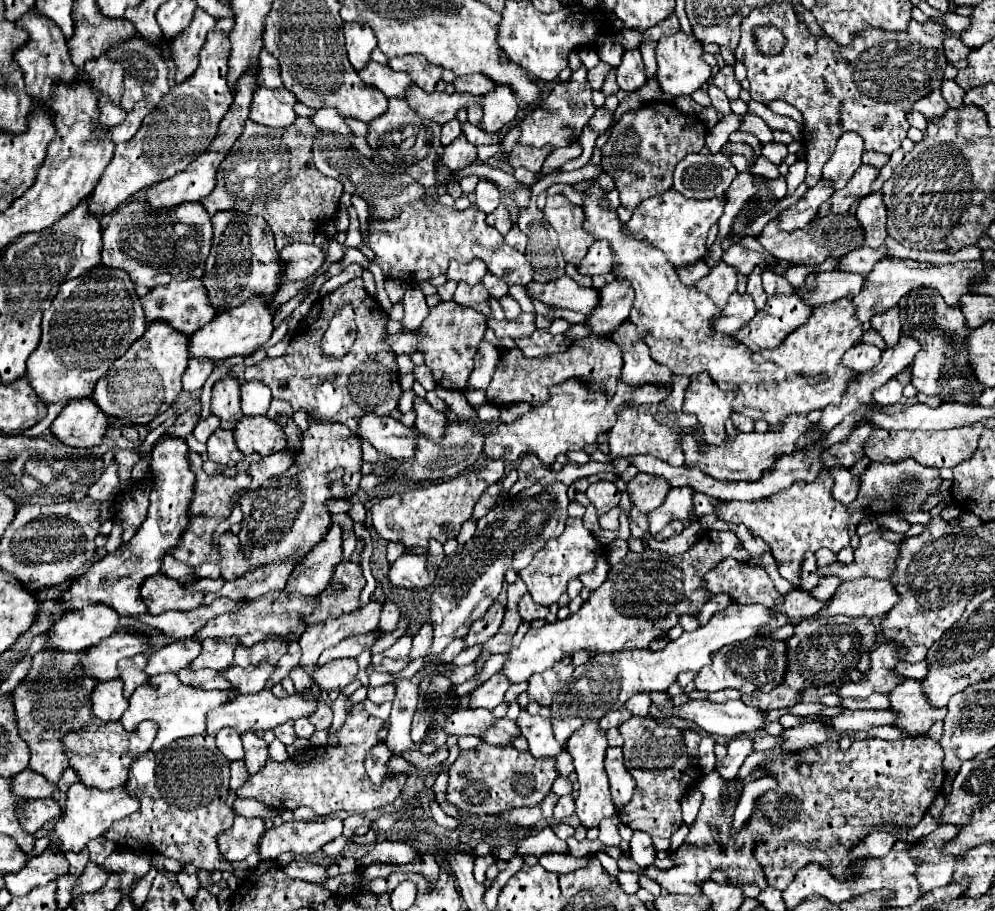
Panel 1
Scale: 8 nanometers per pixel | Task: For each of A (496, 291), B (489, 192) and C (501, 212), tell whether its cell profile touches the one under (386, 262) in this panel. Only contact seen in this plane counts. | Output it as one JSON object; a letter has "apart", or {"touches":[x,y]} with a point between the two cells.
{"A":{"touches":[499,278]},"B":{"touches":[479,208]},"C":{"touches":[493,226]}}

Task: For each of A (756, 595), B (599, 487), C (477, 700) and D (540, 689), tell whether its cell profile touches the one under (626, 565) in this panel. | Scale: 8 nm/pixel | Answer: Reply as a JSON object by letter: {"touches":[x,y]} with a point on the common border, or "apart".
{"A":{"touches":[717,564]},"B":"apart","C":{"touches":[506,676]},"D":{"touches":[540,672]}}

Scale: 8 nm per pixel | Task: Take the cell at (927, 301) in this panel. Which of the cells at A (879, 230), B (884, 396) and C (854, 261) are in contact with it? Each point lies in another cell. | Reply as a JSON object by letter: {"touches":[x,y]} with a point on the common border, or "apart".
{"A":"apart","B":{"touches":[910,375]},"C":"apart"}

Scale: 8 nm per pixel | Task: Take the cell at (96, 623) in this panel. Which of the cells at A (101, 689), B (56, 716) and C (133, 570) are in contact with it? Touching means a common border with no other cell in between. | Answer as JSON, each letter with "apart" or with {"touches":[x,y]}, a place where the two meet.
{"A":"apart","B":{"touches":[65,650]},"C":{"touches":[95,602]}}

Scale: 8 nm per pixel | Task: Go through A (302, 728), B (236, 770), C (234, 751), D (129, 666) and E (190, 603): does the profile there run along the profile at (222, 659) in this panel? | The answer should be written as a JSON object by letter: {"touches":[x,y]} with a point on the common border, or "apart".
{"A":"apart","B":"apart","C":"apart","D":"apart","E":"apart"}

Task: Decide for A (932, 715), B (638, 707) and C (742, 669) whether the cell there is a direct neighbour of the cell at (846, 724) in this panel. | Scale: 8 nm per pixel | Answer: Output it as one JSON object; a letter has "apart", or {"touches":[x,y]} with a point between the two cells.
{"A":{"touches":[897,717]},"B":"apart","C":"apart"}

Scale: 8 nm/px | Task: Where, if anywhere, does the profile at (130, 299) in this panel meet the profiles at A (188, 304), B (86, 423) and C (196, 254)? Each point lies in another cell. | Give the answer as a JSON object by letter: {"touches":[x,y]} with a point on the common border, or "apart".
{"A":{"touches":[143,311]},"B":{"touches":[81,397]},"C":{"touches":[123,270]}}

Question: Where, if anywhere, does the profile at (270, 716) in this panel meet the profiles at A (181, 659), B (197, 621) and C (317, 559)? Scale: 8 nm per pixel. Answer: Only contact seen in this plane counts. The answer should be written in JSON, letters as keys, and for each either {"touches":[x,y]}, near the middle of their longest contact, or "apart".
{"A":"apart","B":"apart","C":"apart"}

